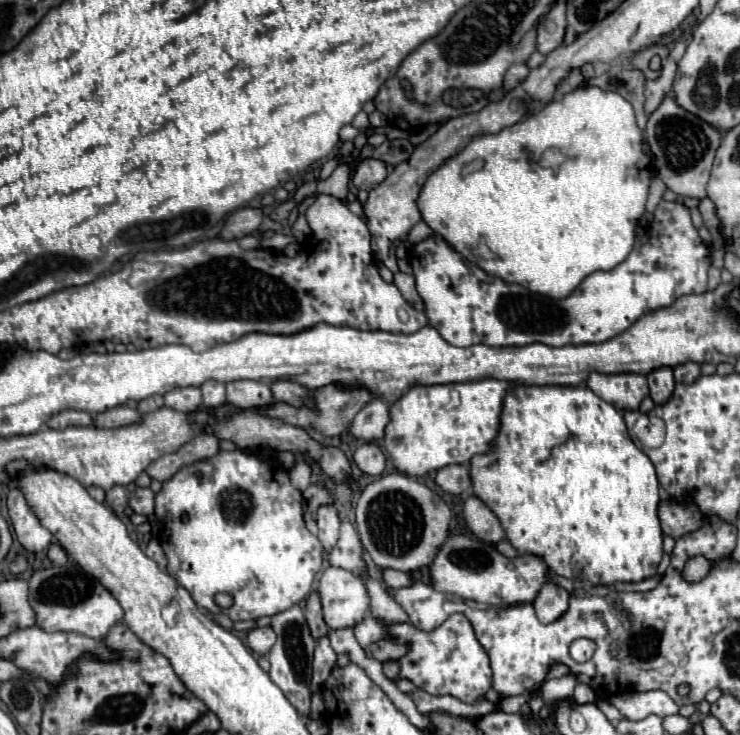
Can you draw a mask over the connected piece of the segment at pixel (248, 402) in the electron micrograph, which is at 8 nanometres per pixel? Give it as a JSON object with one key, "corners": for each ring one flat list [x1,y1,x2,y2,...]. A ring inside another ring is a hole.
{"corners":[[235,380,227,384,227,402,239,408,267,406,275,402,271,388,257,380]]}

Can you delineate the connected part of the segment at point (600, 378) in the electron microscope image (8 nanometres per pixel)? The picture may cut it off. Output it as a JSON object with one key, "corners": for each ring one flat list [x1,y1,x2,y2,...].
{"corners":[[597,374,587,378,587,386,617,410,639,410,641,400,649,394,647,380,641,374]]}

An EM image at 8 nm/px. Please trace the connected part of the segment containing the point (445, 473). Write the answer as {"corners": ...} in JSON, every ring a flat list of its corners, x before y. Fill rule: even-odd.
{"corners":[[453,464,453,466,443,466,437,470,435,482,449,494,461,494,471,486,469,478,469,468,465,464]]}

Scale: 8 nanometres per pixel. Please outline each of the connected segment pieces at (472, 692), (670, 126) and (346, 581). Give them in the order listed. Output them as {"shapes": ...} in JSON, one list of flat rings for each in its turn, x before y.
{"shapes":[[[463,614,449,616,433,632,417,630,413,624,387,626,391,640,409,644,409,654,399,660,401,676,429,694,451,694,463,702,479,700,491,688,491,666,485,648,475,638,471,622]],[[665,96,661,106,653,114,649,114,645,130,653,154,655,172,667,184,667,188,685,198,699,198,699,200,705,198,709,168,713,166,713,158,721,144,723,134,715,126,709,126,705,120,677,106,675,98,671,96]],[[325,568,317,586,329,630,353,628,369,610,369,594,361,578,349,570]]]}

